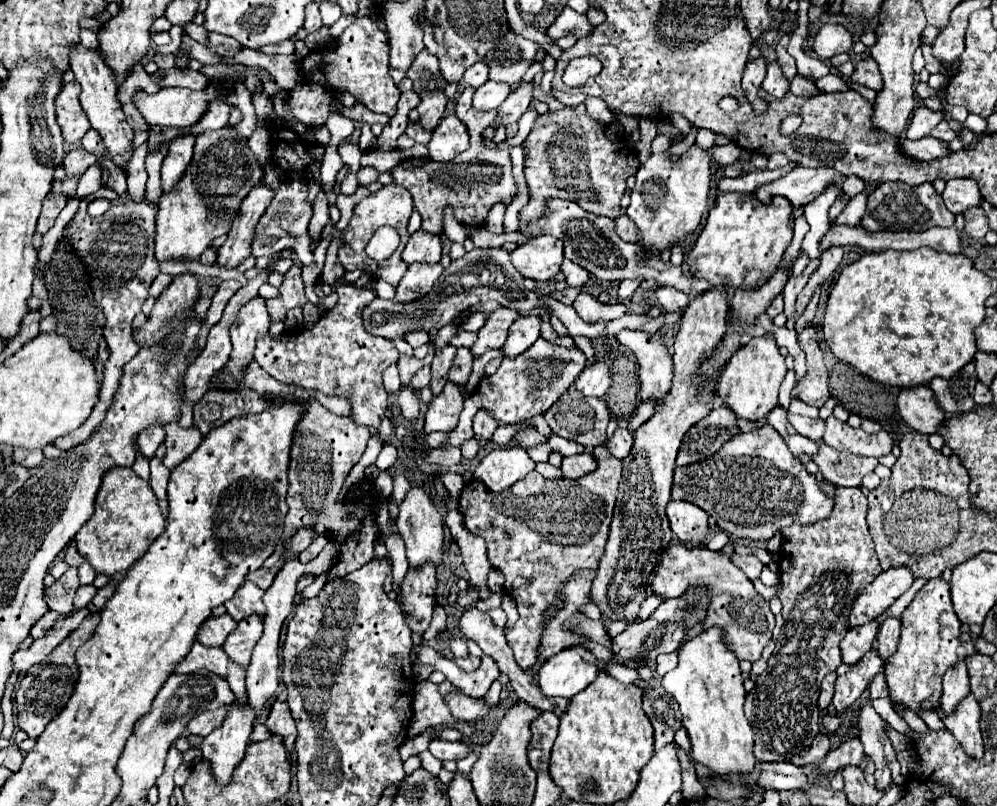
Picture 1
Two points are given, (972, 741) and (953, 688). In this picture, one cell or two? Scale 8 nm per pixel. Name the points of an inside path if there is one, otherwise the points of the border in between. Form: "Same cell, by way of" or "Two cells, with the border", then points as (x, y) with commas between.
Two cells, with the border (940, 708), (947, 715), (953, 715), (956, 708), (958, 708), (958, 704), (971, 693)

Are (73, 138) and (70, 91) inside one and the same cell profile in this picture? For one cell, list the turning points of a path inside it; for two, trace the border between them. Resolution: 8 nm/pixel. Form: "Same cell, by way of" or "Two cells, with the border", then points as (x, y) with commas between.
Same cell, by way of (71, 136)

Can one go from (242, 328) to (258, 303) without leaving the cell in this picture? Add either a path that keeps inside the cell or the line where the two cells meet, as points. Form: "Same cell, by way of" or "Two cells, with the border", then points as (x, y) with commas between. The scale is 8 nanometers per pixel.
Same cell, by way of (252, 321)

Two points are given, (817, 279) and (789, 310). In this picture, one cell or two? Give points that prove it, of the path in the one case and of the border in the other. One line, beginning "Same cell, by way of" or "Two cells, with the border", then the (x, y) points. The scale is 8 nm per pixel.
Two cells, with the border (796, 315), (798, 296), (806, 287), (810, 276), (817, 271), (819, 266), (818, 258)

